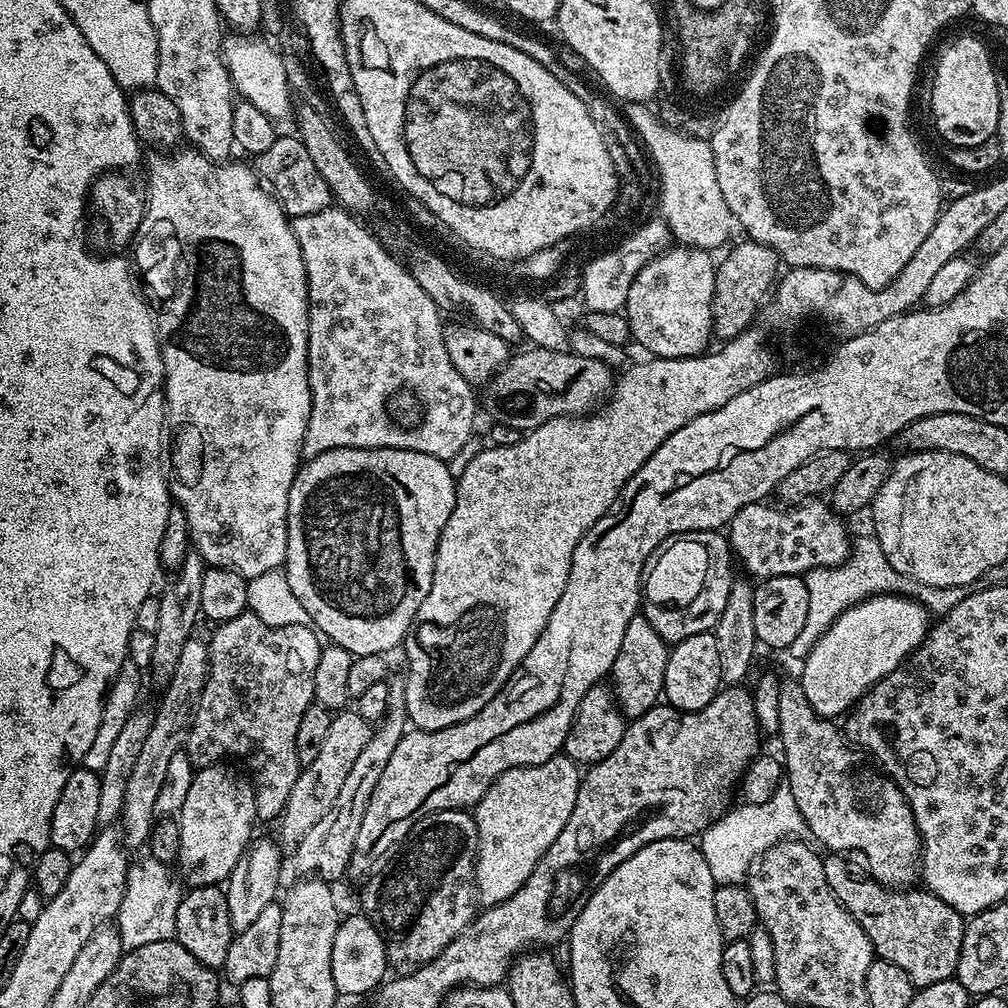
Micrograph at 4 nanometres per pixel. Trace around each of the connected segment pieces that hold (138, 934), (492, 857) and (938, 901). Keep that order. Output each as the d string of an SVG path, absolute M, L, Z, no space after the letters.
M144 856L144 859L129 865L126 890L116 915L116 927L125 951L175 937L177 910L183 891L172 882L167 871L167 865L151 856Z
M557 754L541 764L506 770L492 782L474 809L480 843L476 851L474 896L481 905L506 902L534 874L534 866L554 846L558 834L570 822L570 814L574 814L581 779L581 765Z
M828 854L823 857L824 869L826 870L826 882L830 882L830 890L840 900L840 905L853 916L866 930L866 934L872 943L873 953L879 959L886 962L894 962L894 966L902 966L906 974L916 985L917 989L930 986L934 982L953 979L956 967L958 966L958 954L962 950L962 938L964 937L965 917L955 912L942 898L938 898L932 892L919 890L897 890L895 888L886 888L878 881L860 876L852 876L848 869L845 857L840 854Z

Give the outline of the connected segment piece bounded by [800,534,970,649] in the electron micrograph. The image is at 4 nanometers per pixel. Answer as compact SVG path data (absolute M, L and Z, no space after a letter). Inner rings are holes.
M875 535L855 537L851 545L847 560L837 564L834 568L812 568L803 575L806 582L806 590L810 594L810 610L806 613L806 626L802 626L800 640L805 649L812 648L818 638L822 638L825 630L834 623L846 609L855 604L861 604L863 600L869 600L871 596L891 594L894 596L910 596L920 601L929 614L939 618L944 616L962 598L966 598L970 591L969 585L954 586L953 588L939 588L938 586L926 586L922 582L912 580L908 576L898 574L894 566L882 554L882 546L876 541Z

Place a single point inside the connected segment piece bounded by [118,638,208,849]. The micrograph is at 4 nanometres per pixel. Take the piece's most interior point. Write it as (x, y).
(169, 731)

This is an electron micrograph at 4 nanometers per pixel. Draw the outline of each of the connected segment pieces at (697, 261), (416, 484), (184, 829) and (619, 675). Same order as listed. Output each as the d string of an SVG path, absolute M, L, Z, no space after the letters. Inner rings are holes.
M703 247L672 248L661 251L652 260L638 270L634 282L628 291L628 297L622 309L628 318L628 331L633 341L637 340L653 357L683 358L683 356L699 356L705 351L704 346L712 336L712 295L716 270L714 260Z
M335 448L311 457L297 472L290 486L288 499L288 545L282 570L290 582L290 590L294 590L294 598L302 602L309 621L331 643L342 646L353 657L379 656L388 654L391 648L399 649L412 630L412 623L418 614L418 606L430 594L430 582L434 578L434 562L442 530L454 510L456 501L456 482L449 465L430 454L422 454L418 450L405 448Z
M224 766L203 769L202 775L194 776L179 815L184 816L184 820L179 821L181 846L178 867L184 871L185 878L189 880L187 883L203 886L227 881L234 866L244 859L253 839L251 820L257 819L253 785L248 782L228 784L228 772Z
M638 614L630 618L630 626L626 626L626 635L622 638L622 650L618 650L618 658L614 658L610 673L614 699L625 717L641 716L661 703L669 651L669 645L657 634L654 626L650 626L646 617Z

